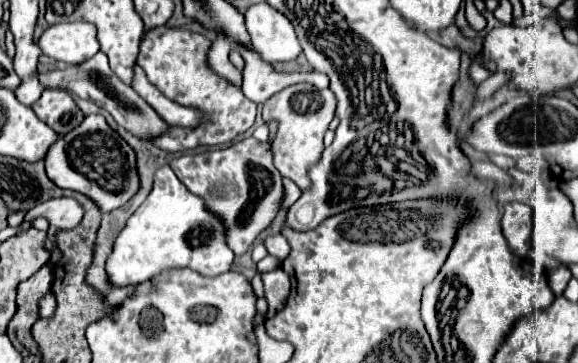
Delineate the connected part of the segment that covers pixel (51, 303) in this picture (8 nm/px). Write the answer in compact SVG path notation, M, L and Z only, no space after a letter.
M52 292L47 293L39 301L39 319L51 319L56 309L56 299Z

